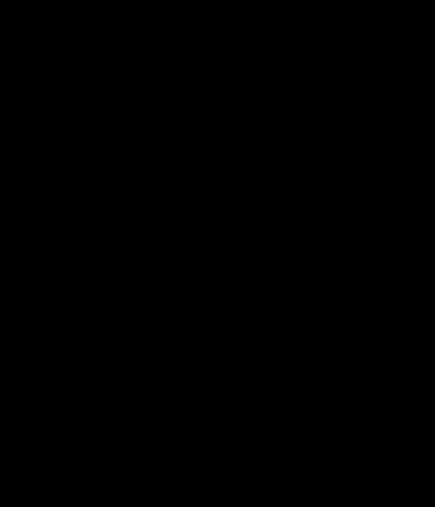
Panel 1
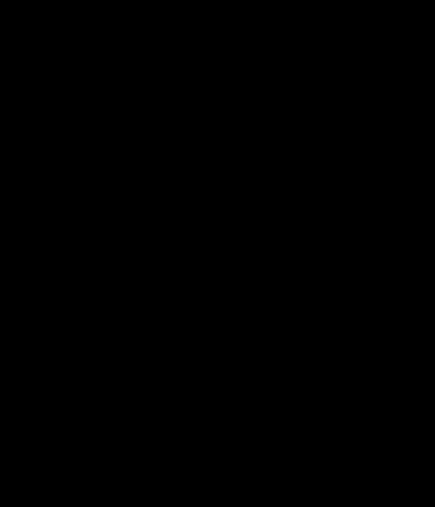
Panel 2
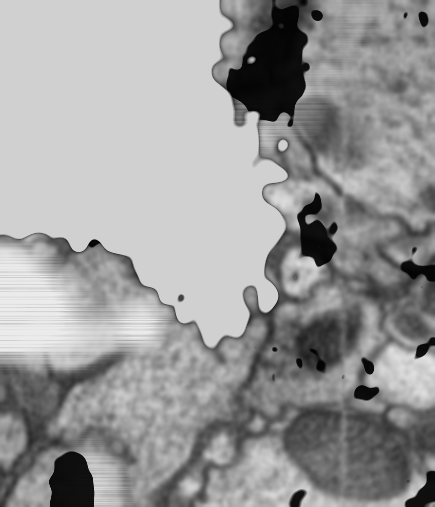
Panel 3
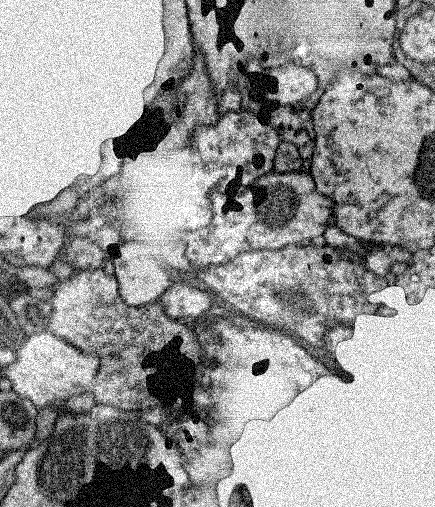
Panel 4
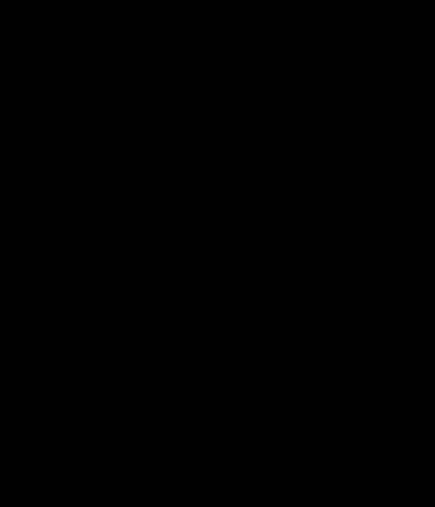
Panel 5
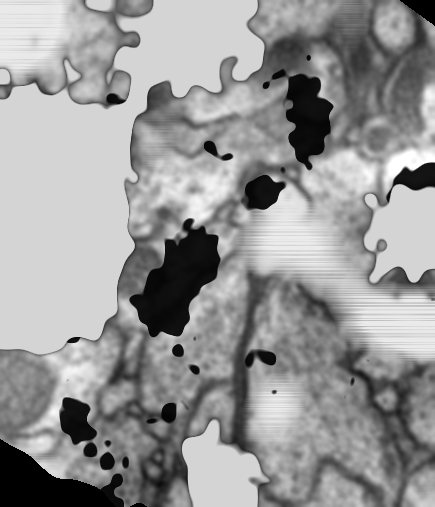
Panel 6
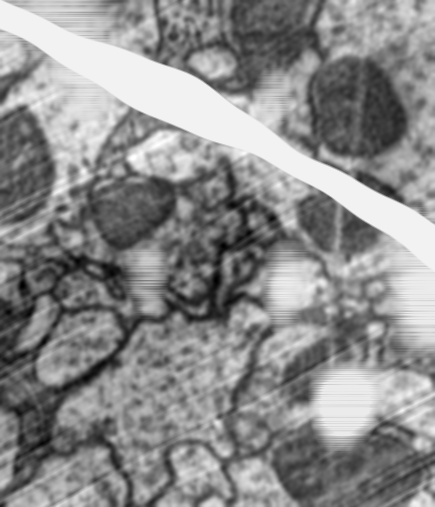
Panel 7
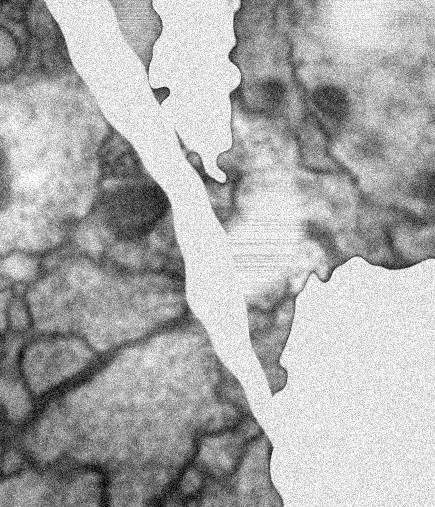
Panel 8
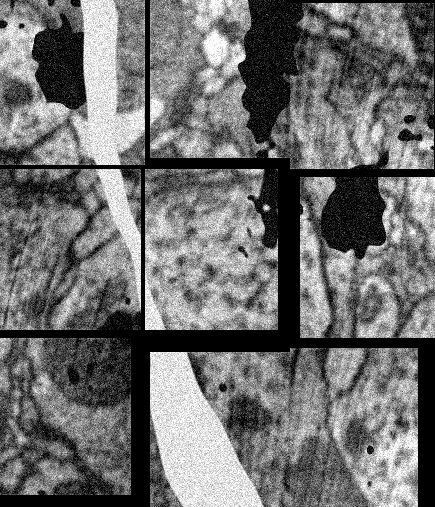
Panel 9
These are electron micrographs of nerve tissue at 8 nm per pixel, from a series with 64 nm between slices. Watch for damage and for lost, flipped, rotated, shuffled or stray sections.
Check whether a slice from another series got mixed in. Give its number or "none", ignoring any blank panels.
9

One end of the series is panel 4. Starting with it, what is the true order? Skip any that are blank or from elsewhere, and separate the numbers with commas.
4, 6, 8, 3, 7

